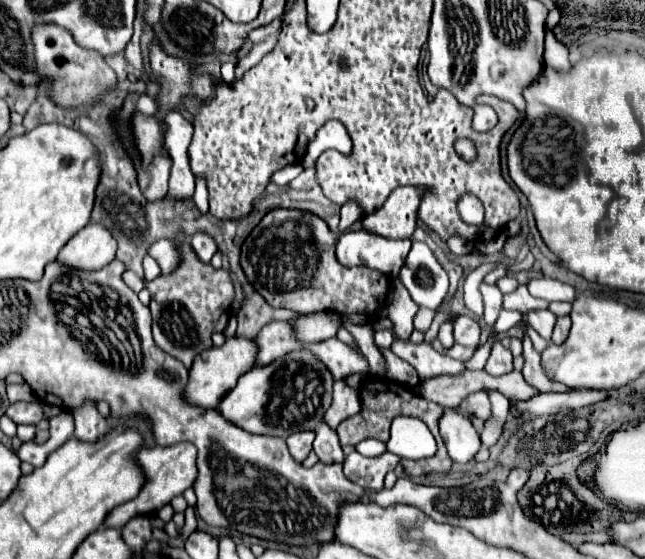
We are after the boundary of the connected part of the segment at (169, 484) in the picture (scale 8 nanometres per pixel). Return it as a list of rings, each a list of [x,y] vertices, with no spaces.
[[[181,442],[181,444],[173,444],[173,446],[153,446],[153,448],[141,450],[137,454],[137,460],[139,460],[143,472],[147,474],[147,484],[141,488],[141,492],[133,500],[129,500],[129,502],[125,502],[125,504],[121,504],[121,506],[117,506],[113,510],[107,516],[103,528],[111,528],[111,526],[121,528],[133,516],[153,514],[159,508],[163,508],[165,504],[169,504],[175,496],[181,496],[197,480],[195,458],[197,458],[197,448],[193,444],[189,444],[189,442]]]

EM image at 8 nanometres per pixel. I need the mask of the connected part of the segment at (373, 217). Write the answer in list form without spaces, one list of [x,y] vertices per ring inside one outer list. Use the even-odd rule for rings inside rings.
[[[401,186],[391,192],[385,204],[363,218],[363,228],[385,238],[411,236],[417,224],[417,210],[423,188]]]

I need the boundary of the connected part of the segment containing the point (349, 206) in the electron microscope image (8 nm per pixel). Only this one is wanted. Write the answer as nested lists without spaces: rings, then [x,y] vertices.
[[[349,201],[344,204],[340,211],[343,211],[343,219],[339,223],[339,231],[345,232],[355,221],[361,218],[361,212],[359,212],[359,204],[355,201]]]

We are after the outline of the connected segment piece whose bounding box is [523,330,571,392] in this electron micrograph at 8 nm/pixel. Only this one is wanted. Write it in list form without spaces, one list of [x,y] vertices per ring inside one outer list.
[[[523,330],[523,354],[525,354],[525,368],[523,368],[523,376],[525,380],[535,386],[539,392],[565,392],[571,390],[565,384],[559,384],[555,380],[551,380],[541,366],[541,354],[537,350],[533,350],[531,338],[527,336],[527,332]]]

